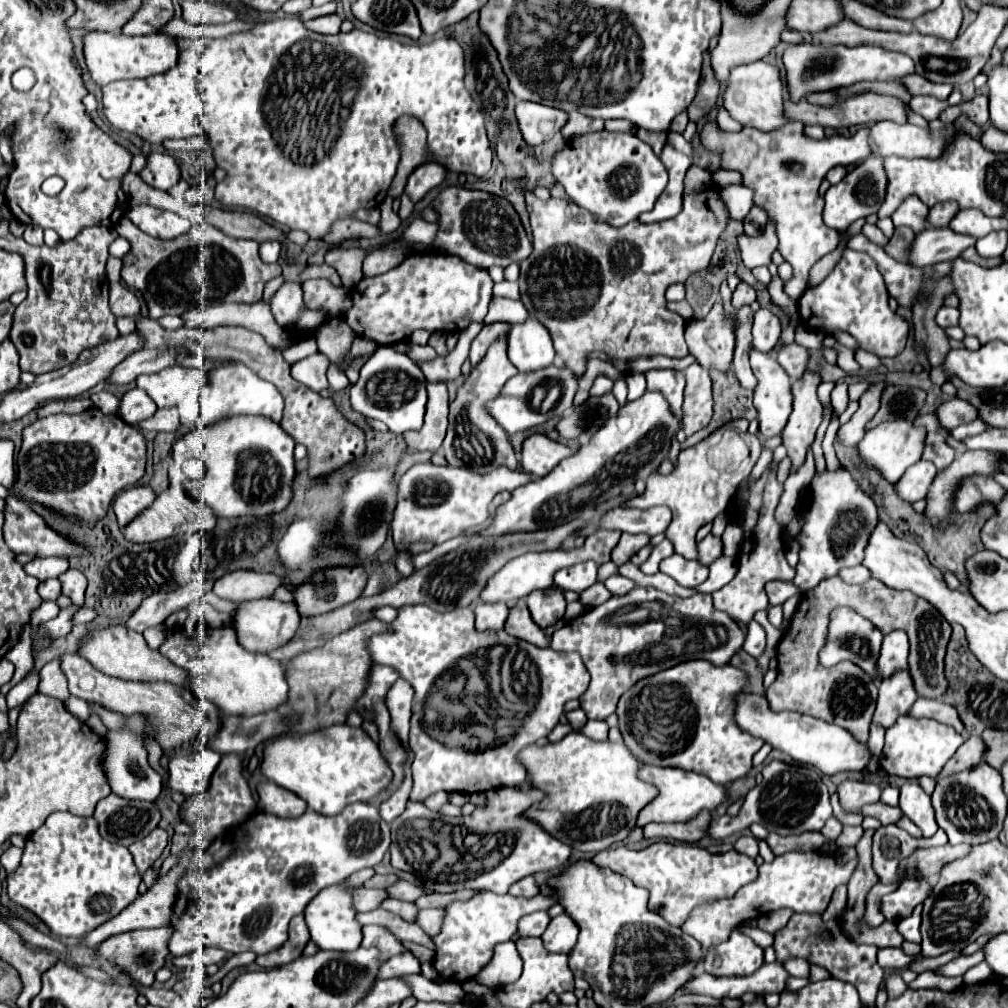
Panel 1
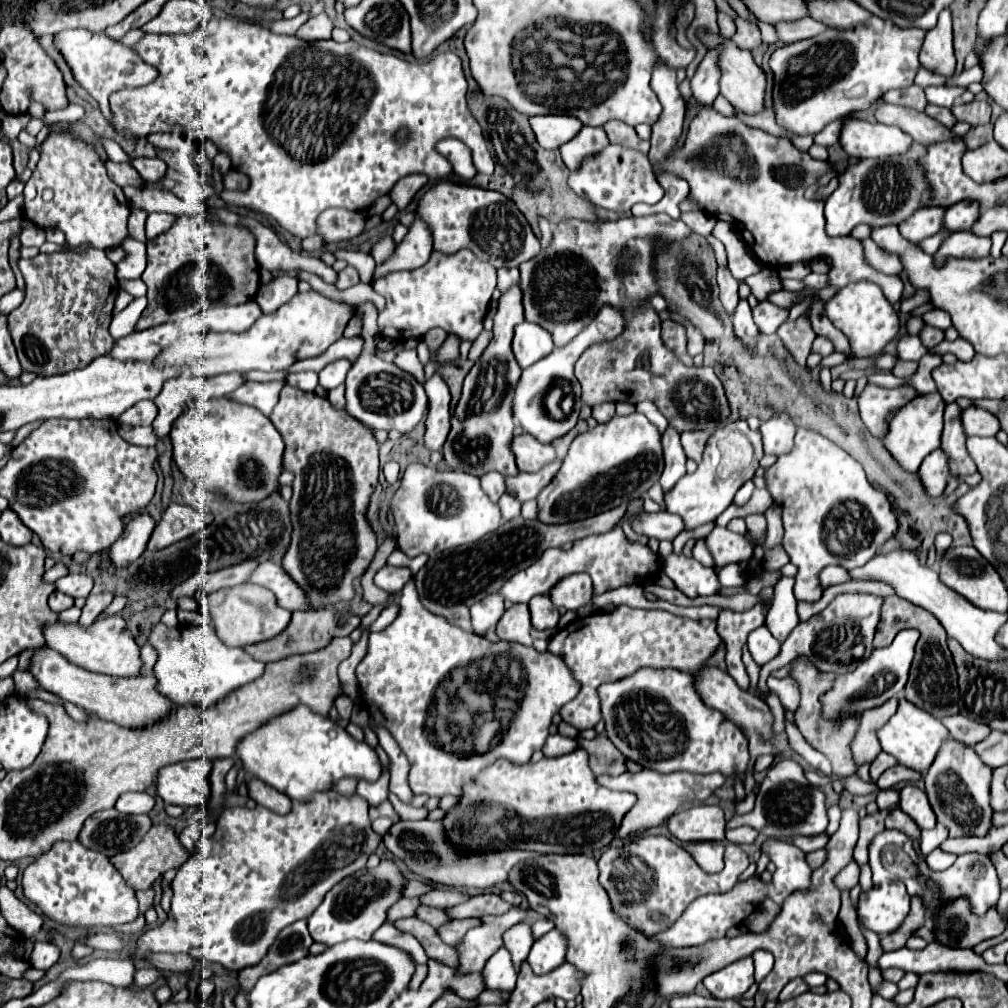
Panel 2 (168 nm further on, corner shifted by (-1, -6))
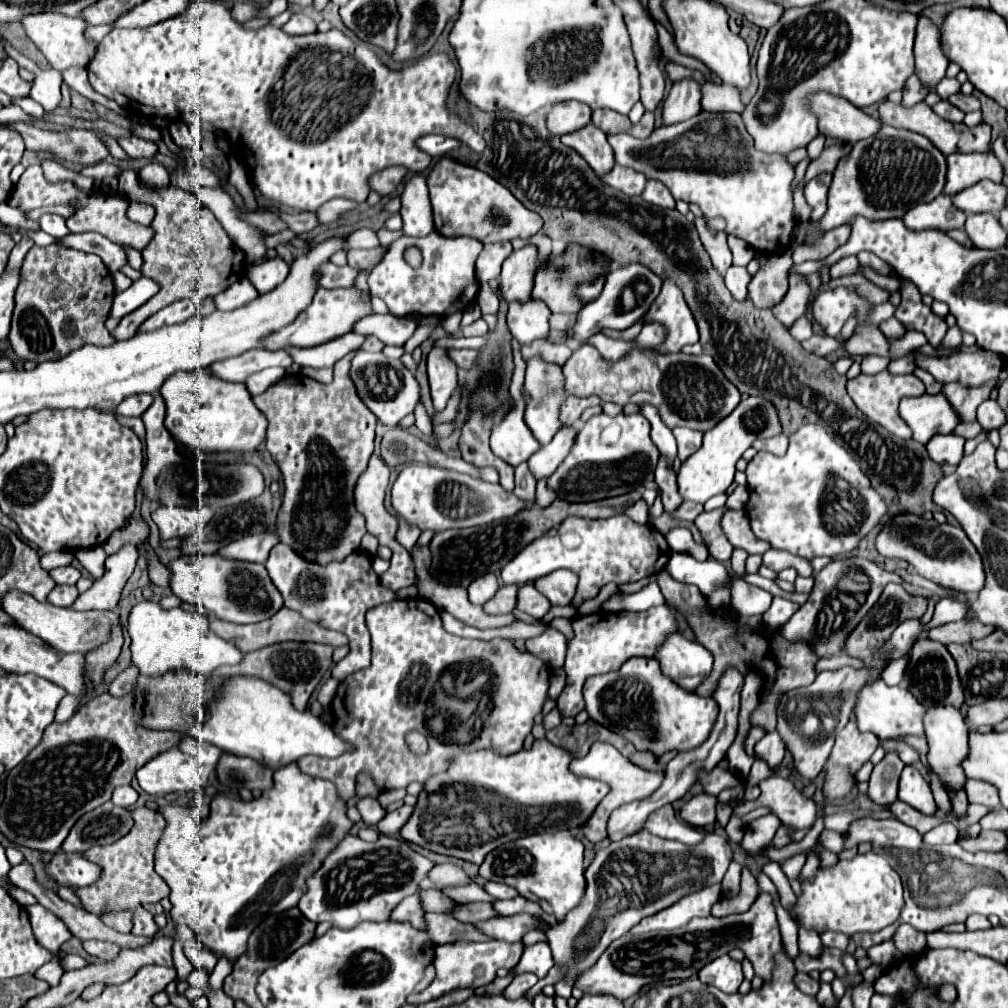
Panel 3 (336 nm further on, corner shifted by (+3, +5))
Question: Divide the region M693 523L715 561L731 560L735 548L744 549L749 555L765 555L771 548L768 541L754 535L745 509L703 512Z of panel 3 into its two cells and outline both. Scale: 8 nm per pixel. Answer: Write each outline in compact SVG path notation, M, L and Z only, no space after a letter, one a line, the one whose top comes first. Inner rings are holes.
M725 508L715 509L715 511L703 512L696 517L694 524L700 531L702 542L708 548L710 556L715 561L725 562L732 558L735 547L732 546L726 535L722 532L720 518L725 512Z
M726 509L720 518L720 525L728 542L735 548L744 549L746 554L765 555L771 548L768 541L754 535L745 509Z

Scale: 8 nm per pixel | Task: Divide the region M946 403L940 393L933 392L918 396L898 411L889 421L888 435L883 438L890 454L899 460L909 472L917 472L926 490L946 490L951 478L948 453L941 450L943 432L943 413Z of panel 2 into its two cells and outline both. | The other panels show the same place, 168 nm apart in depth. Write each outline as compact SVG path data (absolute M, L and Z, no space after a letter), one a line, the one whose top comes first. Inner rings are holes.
M937 391L923 394L895 411L894 417L889 421L888 435L883 438L883 443L890 454L897 458L907 471L917 472L924 458L934 450L941 448L945 406L947 406L946 403Z
M938 448L928 454L917 470L920 481L926 490L946 490L951 478L948 453Z

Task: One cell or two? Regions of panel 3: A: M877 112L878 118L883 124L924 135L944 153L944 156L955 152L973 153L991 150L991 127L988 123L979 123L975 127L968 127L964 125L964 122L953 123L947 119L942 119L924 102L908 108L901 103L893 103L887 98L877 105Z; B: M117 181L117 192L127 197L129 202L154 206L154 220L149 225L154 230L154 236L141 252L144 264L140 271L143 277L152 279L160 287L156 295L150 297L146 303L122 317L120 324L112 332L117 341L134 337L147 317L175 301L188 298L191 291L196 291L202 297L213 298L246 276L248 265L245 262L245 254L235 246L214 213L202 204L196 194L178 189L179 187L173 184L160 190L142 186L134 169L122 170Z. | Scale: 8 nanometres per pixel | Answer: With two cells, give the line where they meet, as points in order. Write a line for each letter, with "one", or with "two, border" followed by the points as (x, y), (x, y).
A: one
B: one

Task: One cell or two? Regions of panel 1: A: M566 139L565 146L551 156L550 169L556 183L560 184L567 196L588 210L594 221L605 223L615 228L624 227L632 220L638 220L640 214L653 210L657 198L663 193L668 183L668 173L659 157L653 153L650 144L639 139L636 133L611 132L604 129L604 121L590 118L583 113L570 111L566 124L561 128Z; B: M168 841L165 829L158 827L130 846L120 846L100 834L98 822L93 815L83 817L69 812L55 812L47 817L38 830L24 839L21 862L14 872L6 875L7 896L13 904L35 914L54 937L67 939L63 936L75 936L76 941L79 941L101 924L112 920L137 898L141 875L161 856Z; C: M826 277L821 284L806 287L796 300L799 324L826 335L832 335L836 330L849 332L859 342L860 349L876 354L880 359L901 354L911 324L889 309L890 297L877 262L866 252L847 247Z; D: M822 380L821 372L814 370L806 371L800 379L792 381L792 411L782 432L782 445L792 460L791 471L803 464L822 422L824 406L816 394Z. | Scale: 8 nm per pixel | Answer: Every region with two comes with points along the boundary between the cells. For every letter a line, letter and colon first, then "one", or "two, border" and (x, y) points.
A: two, border (603, 129), (586, 131), (566, 139)
B: two, border (128, 847), (127, 849), (140, 875)
C: one
D: one

